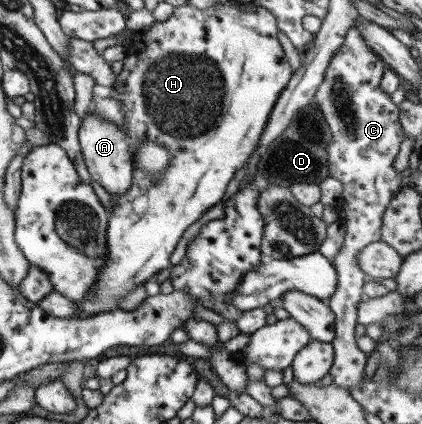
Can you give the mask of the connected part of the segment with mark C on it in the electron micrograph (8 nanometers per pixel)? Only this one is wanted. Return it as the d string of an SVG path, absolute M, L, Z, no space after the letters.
M351 27L346 32L345 40L341 49L333 56L323 82L319 84L315 92L314 101L322 111L329 130L331 131L331 144L327 148L329 155L329 173L331 177L343 183L343 190L336 212L340 216L341 222L345 226L345 236L342 248L339 250L333 262L336 269L336 290L326 301L329 309L336 315L336 336L332 341L334 348L334 361L329 374L333 377L333 385L342 387L351 393L357 384L360 384L366 367L366 358L363 351L359 350L355 339L355 327L358 323L357 306L364 296L364 284L367 276L359 269L358 253L368 244L381 240L381 227L385 209L389 206L391 199L397 192L401 191L401 173L397 172L393 166L399 146L405 138L403 126L400 122L400 106L391 100L391 94L383 92L380 86L383 72L389 68L386 62L375 53L363 39L361 31Z

